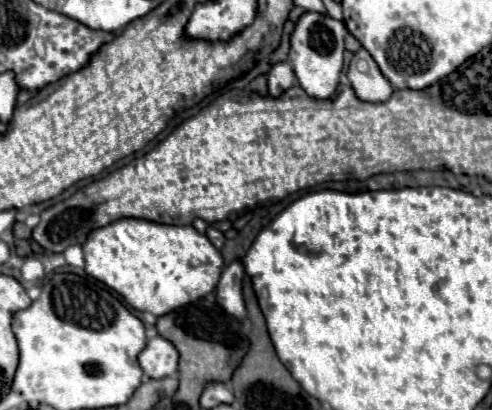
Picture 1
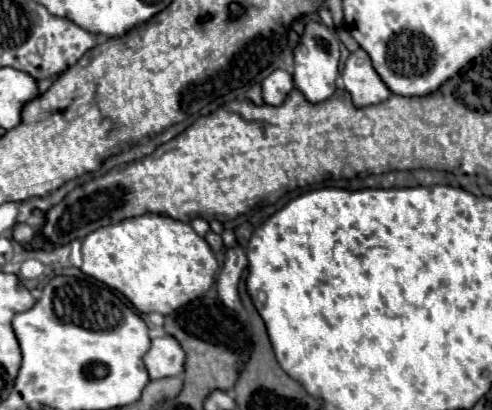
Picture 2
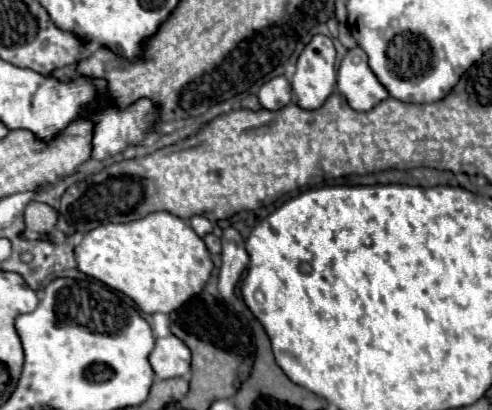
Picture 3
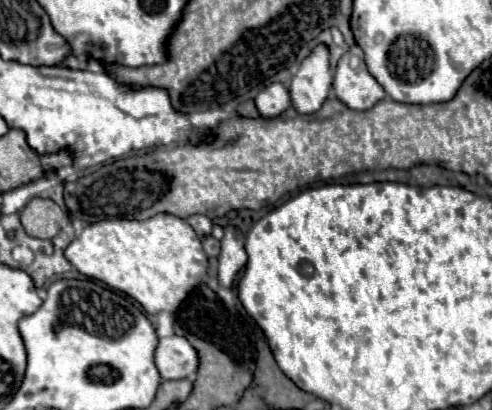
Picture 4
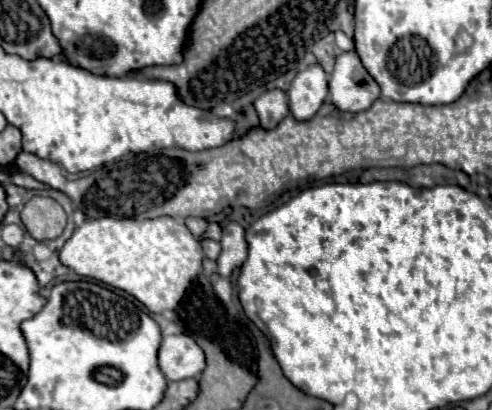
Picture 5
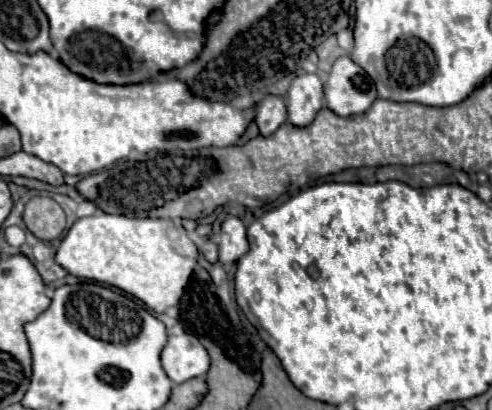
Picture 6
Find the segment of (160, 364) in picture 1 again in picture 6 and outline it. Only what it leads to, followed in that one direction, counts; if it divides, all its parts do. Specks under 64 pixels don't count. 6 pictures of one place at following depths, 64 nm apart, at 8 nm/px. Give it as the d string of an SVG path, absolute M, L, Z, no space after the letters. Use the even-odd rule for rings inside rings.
M192 334L168 336L168 342L162 350L162 368L168 378L176 384L186 382L208 372L210 358L204 346Z

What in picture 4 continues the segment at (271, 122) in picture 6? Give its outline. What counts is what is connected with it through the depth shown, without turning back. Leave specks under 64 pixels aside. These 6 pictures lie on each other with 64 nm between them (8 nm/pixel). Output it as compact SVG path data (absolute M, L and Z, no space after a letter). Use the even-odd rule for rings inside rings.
M272 82L270 86L262 88L254 102L256 102L260 114L268 116L268 118L278 116L278 114L282 114L284 110L288 110L292 106L290 92L288 92L286 84L282 84L282 82Z

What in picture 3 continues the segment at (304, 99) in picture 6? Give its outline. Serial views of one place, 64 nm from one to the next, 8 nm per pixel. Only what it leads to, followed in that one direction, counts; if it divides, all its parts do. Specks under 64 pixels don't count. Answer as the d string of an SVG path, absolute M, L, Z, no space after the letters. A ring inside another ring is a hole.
M314 34L312 40L304 46L302 54L298 56L296 62L296 74L292 76L292 90L296 96L296 104L300 108L320 108L320 104L324 104L324 100L332 94L336 86L336 48L330 36L324 34Z

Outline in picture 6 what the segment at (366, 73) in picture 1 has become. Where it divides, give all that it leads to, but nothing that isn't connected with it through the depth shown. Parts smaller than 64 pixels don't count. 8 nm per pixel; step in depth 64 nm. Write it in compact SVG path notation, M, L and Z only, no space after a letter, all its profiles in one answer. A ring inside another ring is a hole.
M340 56L324 84L326 104L338 116L362 114L378 98L374 80L350 56Z

